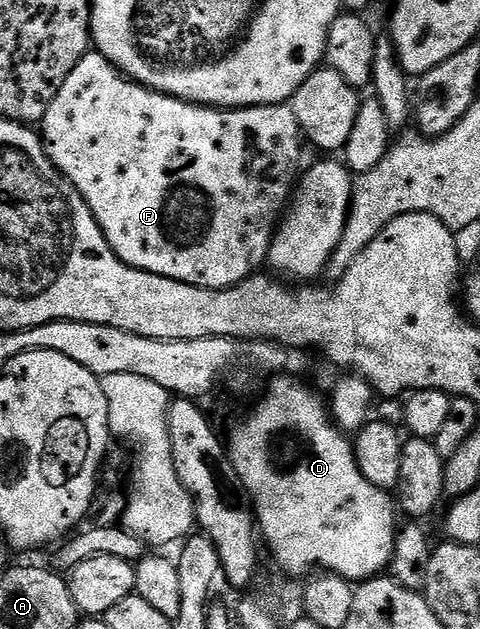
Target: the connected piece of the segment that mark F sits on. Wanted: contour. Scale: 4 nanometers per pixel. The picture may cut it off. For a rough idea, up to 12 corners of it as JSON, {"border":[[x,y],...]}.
{"border":[[95,49],[40,121],[128,267],[236,287],[302,170],[292,106],[218,109]]}

